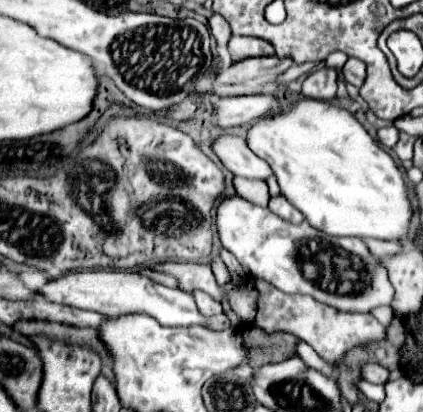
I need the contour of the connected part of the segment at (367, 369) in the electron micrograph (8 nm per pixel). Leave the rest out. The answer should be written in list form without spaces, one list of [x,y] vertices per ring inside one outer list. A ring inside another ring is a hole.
[[[362,364],[360,366],[360,374],[364,380],[368,382],[374,382],[374,384],[384,384],[388,380],[388,370],[380,364]]]

